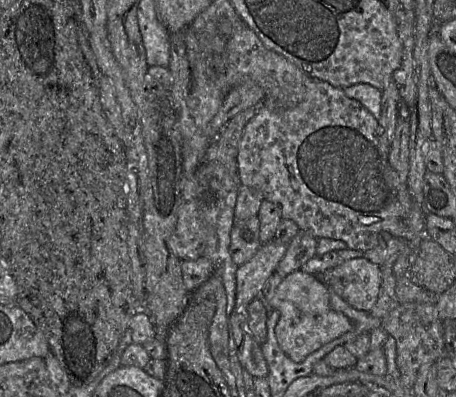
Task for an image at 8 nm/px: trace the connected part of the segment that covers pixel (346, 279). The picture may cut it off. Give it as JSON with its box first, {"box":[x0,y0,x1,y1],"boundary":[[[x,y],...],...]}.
{"box":[316,258,382,312],"boundary":[[[354,258],[316,275],[325,285],[330,284],[336,294],[355,309],[369,312],[375,305],[382,286],[381,267],[366,258]]]}

